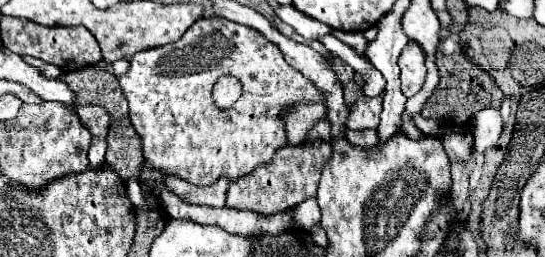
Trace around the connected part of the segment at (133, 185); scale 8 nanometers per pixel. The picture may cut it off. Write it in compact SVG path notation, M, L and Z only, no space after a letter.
M137 179L127 181L127 195L129 195L131 203L133 203L137 209L147 209L147 199L143 197L143 189L141 189L141 183L139 183Z

